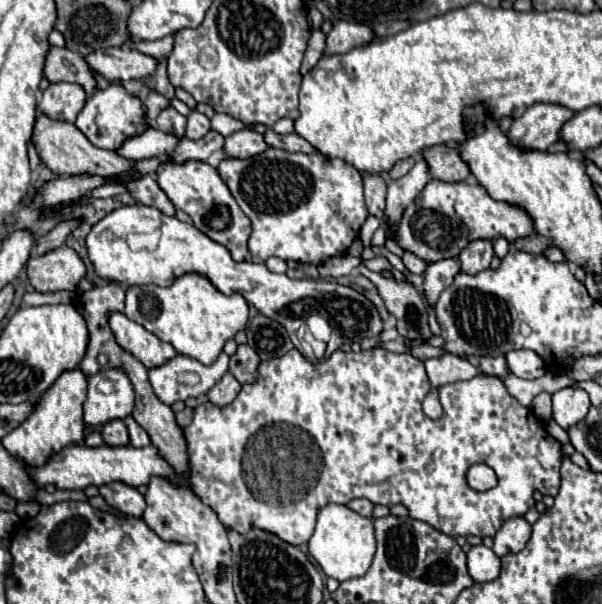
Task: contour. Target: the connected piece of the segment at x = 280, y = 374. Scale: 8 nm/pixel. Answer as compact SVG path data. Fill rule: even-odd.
M373 348L373 350L361 350L361 352L341 352L335 350L329 358L317 360L317 362L309 362L299 350L289 350L285 356L281 358L273 358L267 362L261 362L259 366L259 374L257 374L257 382L253 384L243 384L239 396L225 408L217 408L211 402L203 402L195 408L193 414L193 422L189 426L183 428L185 440L187 440L187 454L189 454L189 472L187 476L177 474L175 468L157 452L157 448L151 444L147 448L133 448L133 446L99 446L99 448L89 448L89 446L67 446L63 448L59 454L51 456L49 462L41 468L27 468L37 486L47 486L47 484L55 484L57 488L65 488L65 490L85 490L87 486L103 486L103 484L111 484L111 482L123 482L127 486L139 488L139 486L147 486L151 476L161 476L169 482L173 482L175 486L187 486L191 488L191 492L207 506L211 506L221 524L229 530L235 530L239 534L247 534L247 530L251 528L259 528L259 530L267 530L269 534L275 534L277 538L281 538L287 544L299 546L309 542L313 530L315 530L315 518L319 514L319 510L327 504L347 504L353 498L367 498L373 504L383 504L383 506L393 506L393 504L403 504L409 510L411 518L417 518L429 526L433 526L435 530L457 538L457 536L495 536L499 526L503 526L503 522L507 518L517 518L517 516L525 516L529 508L533 508L533 492L539 490L543 496L555 496L559 492L559 468L561 468L561 460L565 458L561 452L561 442L555 440L545 424L533 414L531 408L521 406L505 388L505 384L499 378L489 378L489 376L475 376L471 380L463 380L463 382L453 382L453 384L445 384L439 388L439 400L443 406L443 414L437 420L431 420L429 416L423 414L421 410L421 402L425 398L425 394L429 392L429 378L425 374L425 366L421 360L413 358L411 354L393 354L387 352L383 348ZM473 464L485 464L489 466L495 474L497 474L497 486L487 490L487 492L477 492L467 484L467 470Z

